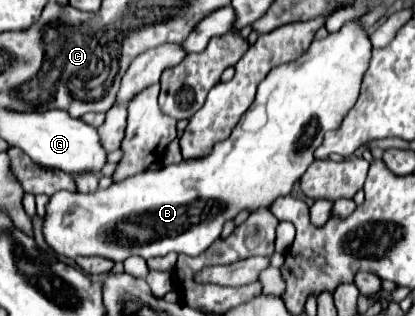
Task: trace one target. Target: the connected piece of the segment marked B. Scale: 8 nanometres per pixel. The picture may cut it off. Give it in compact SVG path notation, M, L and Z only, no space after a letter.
M346 22L338 32L332 32L328 34L324 40L314 40L312 46L308 48L308 52L304 54L304 58L298 58L294 62L288 62L288 64L282 64L282 66L276 66L258 86L258 94L256 94L256 100L254 104L246 110L246 114L240 118L240 122L234 126L232 134L218 142L212 152L208 156L202 156L202 158L194 158L194 160L182 160L180 164L172 164L172 166L164 166L162 170L158 172L152 172L152 170L146 170L146 172L140 172L136 176L130 176L122 182L116 182L112 184L110 188L106 190L96 190L94 194L82 194L82 192L56 192L50 202L48 202L48 208L46 208L46 218L44 218L44 238L46 242L50 244L50 248L60 254L60 256L66 256L66 258L76 258L76 256L102 256L102 258L108 258L108 260L126 260L128 256L142 256L144 260L148 258L154 258L154 256L166 256L170 252L176 252L176 254L186 254L186 256L198 256L202 254L204 250L208 250L208 246L212 246L212 242L216 242L222 234L222 226L228 222L228 220L234 220L242 210L248 210L248 212L256 212L258 208L270 208L272 202L280 196L290 196L292 190L294 190L294 184L300 182L300 178L304 176L304 172L308 170L308 166L314 162L314 150L322 144L324 140L324 134L330 132L330 130L336 130L340 128L340 122L344 120L344 114L356 104L356 98L358 98L358 90L360 90L360 82L362 82L362 76L368 68L368 60L370 60L370 52L372 52L372 44L370 44L370 38L368 38L368 32L366 28L360 24L360 22Z

